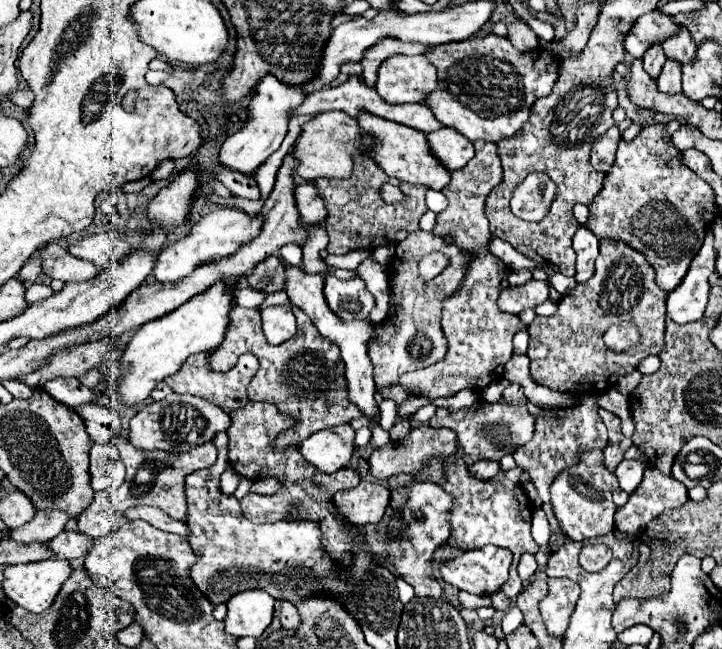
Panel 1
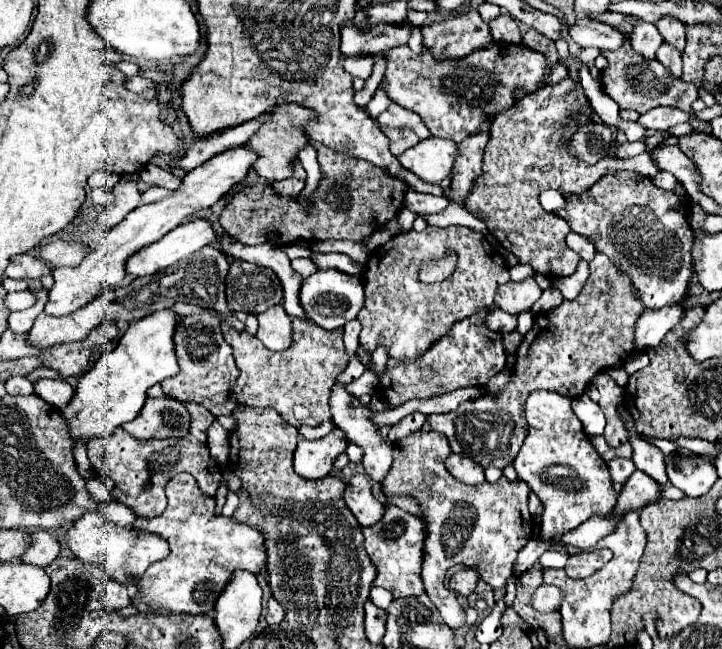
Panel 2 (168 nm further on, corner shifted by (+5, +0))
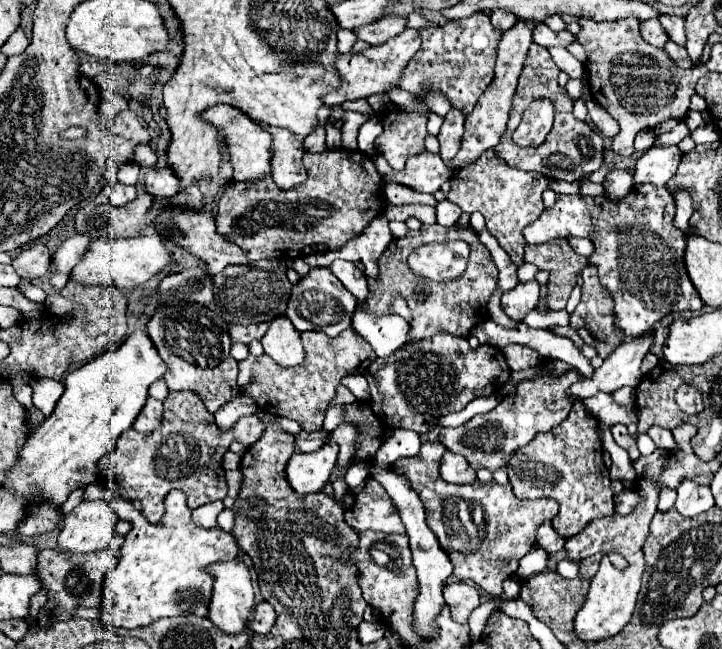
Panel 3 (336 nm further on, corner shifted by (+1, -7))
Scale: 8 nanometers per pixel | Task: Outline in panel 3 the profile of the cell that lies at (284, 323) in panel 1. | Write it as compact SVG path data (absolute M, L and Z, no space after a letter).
M279 316L269 324L269 330L263 336L265 354L271 356L281 366L295 366L303 362L303 346L299 340L299 332L291 324L287 316Z

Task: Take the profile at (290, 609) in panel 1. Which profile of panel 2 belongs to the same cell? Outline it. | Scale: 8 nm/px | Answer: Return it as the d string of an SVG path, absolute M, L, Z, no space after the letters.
M269 597L267 599L267 615L265 615L265 621L269 625L277 625L277 623L283 621L283 615L285 615L283 607L277 601L273 601L273 597Z

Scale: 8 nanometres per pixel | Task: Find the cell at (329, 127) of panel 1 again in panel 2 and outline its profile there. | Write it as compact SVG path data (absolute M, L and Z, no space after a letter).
M287 103L287 105L275 105L271 111L271 119L263 123L251 141L247 141L247 149L255 149L259 153L259 161L255 161L255 171L259 177L267 181L281 181L291 177L291 165L297 159L299 149L309 143L309 139L303 133L303 127L313 119L313 113L301 105Z

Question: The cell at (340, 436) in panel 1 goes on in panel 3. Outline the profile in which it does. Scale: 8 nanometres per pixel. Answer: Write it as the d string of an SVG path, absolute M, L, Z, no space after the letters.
M329 442L311 454L293 454L287 464L287 480L291 488L295 488L299 494L319 492L335 468L337 454L339 446L335 442Z

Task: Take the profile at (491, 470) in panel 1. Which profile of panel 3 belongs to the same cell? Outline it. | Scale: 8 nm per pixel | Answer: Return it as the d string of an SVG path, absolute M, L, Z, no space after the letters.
M453 452L443 454L439 470L443 480L451 484L473 484L477 480L477 472L467 464L467 460L463 460L463 456Z

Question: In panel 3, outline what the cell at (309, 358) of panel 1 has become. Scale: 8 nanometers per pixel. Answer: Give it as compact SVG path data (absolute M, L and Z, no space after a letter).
M303 332L301 340L303 340L303 348L305 348L305 360L299 366L283 368L267 354L257 356L257 358L249 356L247 360L241 360L239 362L239 392L251 396L263 412L287 416L287 418L299 422L307 432L315 432L315 430L321 430L321 426L323 426L325 412L337 396L337 386L341 384L341 378L349 376L349 374L365 372L369 368L369 364L375 360L375 354L371 352L371 346L355 332L341 332L337 338L329 338L329 336L325 336L325 332Z

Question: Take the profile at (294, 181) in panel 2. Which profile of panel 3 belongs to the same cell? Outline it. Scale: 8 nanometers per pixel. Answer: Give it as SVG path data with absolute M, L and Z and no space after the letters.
M263 124L273 134L275 140L275 160L273 162L273 180L281 190L291 190L307 180L307 170L301 162L303 142L287 132L285 128L271 128Z

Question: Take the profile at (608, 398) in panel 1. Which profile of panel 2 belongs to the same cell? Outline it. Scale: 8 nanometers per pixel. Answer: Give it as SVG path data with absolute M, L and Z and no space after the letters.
M621 405L619 407L619 415L625 421L625 427L629 431L629 443L633 449L632 461L639 471L645 471L649 477L653 477L659 485L667 483L667 473L665 473L665 465L663 465L663 453L659 448L641 441L635 433L635 423L629 417L627 409Z

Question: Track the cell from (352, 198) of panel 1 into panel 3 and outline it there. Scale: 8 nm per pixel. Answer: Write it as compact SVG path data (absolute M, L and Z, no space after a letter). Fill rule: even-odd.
M345 148L325 150L323 154L305 152L303 166L309 174L307 182L287 192L279 190L273 178L257 180L255 184L231 182L219 200L217 232L247 250L253 262L261 258L295 260L313 252L343 248L349 240L361 236L369 222L383 212L385 206L379 200L383 178L363 152ZM369 186L373 186L373 194L369 194Z

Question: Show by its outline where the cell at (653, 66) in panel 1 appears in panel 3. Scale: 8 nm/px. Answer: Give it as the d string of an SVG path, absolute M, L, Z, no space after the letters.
M645 20L645 22L641 22L641 36L643 36L643 40L647 44L657 46L657 48L663 48L665 42L669 40L667 32L661 28L659 20Z

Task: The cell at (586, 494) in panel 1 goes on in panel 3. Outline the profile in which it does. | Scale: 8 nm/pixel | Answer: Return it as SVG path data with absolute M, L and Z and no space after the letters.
M575 402L569 416L559 426L535 436L531 444L519 448L519 452L515 452L511 458L511 464L507 464L507 474L515 496L523 500L557 500L559 512L551 522L555 532L563 538L579 534L595 518L615 514L611 478L603 464L603 448L597 434L597 424L583 402Z

